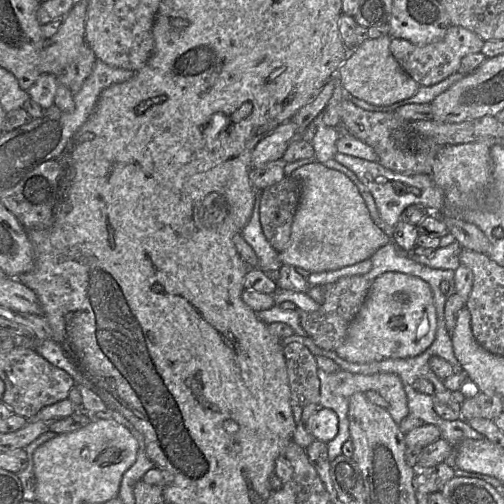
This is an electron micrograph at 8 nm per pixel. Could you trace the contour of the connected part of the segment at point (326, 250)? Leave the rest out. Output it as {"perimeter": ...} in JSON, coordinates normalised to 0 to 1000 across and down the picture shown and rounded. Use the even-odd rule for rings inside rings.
{"perimeter":[[[623,319],[571,349],[595,363],[597,391],[579,442],[575,478],[552,506],[560,526],[595,530],[615,542],[671,536],[736,514],[752,492],[774,480],[774,470],[738,437],[708,369],[683,343]]]}

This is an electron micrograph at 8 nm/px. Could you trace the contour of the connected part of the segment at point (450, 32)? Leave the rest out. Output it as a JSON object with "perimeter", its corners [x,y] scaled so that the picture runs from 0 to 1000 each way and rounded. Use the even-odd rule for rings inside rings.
{"perimeter":[[[893,50],[875,79],[841,91],[821,89],[802,77],[778,75],[774,101],[800,139],[833,171],[857,171],[905,145],[915,117],[925,109],[952,103],[960,83],[940,63],[915,52]]]}

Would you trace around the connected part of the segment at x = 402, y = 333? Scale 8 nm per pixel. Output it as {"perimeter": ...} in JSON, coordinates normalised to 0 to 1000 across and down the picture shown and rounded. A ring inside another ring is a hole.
{"perimeter":[[[766,540],[738,560],[724,599],[696,639],[687,671],[667,700],[698,720],[815,710],[857,683],[865,655],[865,611],[849,562],[810,544]]]}

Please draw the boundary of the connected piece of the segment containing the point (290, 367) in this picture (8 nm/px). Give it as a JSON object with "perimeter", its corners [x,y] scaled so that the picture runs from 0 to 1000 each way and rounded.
{"perimeter":[[[575,681],[563,688],[577,808],[583,833],[595,835],[599,810],[611,802],[633,804],[635,752],[627,708],[595,681]]]}

